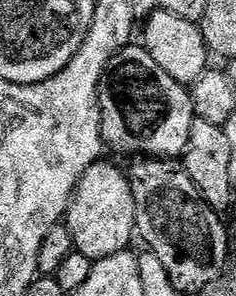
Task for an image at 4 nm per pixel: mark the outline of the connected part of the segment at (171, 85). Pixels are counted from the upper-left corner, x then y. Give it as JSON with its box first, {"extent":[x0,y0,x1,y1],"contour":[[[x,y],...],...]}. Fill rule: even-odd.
{"extent":[110,44,198,159],"contour":[[[139,44],[121,49],[110,69],[112,97],[120,112],[120,121],[128,132],[128,145],[152,159],[179,158],[187,150],[192,128],[198,120],[193,94],[185,82],[170,75],[151,51]]]}

